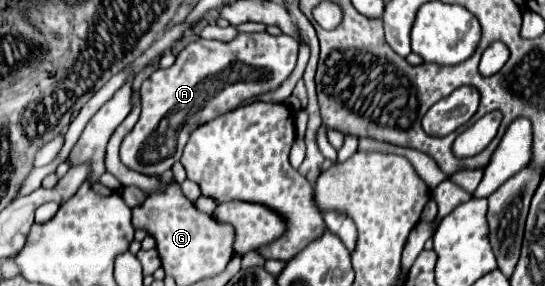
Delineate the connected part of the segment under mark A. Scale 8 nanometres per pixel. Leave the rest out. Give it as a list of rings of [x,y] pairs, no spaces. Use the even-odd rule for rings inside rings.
[[[238,33],[238,37],[228,43],[216,39],[196,39],[188,43],[176,55],[172,67],[156,69],[142,83],[142,115],[120,145],[122,163],[144,175],[168,171],[182,157],[196,127],[236,109],[246,99],[278,89],[294,71],[296,59],[298,41],[288,35]]]

